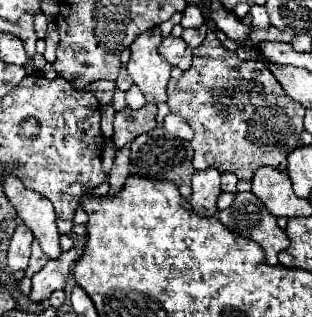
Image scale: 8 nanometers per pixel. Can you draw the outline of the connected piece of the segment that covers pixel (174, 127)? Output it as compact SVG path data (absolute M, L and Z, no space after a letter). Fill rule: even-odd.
M168 114L164 118L164 128L166 128L166 132L170 132L170 134L178 136L178 138L184 138L184 140L192 140L192 136L194 136L192 128L174 114Z

